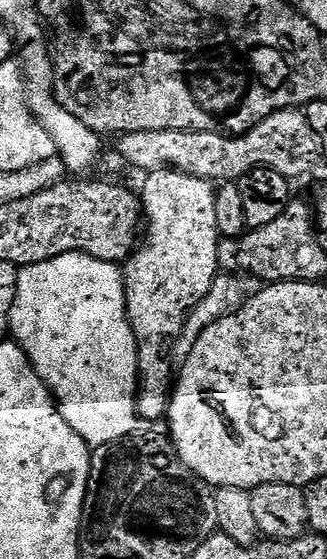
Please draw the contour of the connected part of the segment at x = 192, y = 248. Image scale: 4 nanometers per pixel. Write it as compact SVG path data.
M176 168L155 170L144 179L145 186L139 189L139 196L143 206L145 238L134 249L128 261L124 262L123 276L125 309L129 312L129 322L137 339L137 413L144 422L149 423L166 420L169 398L173 396L175 384L173 357L177 340L191 310L205 298L207 291L211 291L219 276L217 248L222 243L222 236L215 223L217 190L213 181Z

